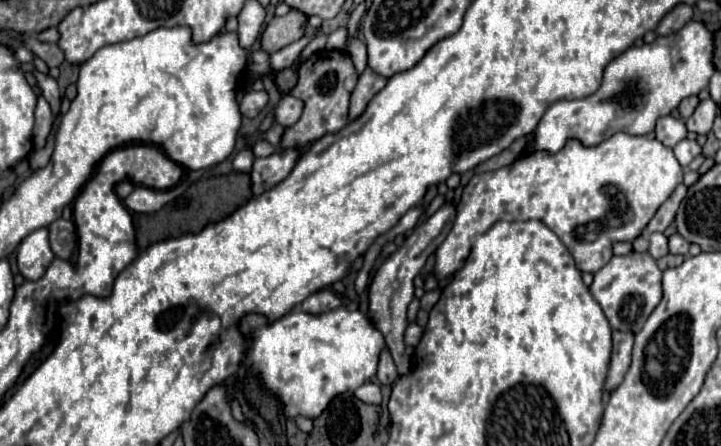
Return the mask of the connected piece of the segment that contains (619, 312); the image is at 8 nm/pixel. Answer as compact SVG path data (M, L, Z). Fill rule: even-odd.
M631 252L627 256L613 256L593 278L593 284L589 286L593 298L603 308L611 328L617 330L631 330L639 332L649 318L649 314L655 310L655 306L661 300L661 270L657 262L647 254Z

